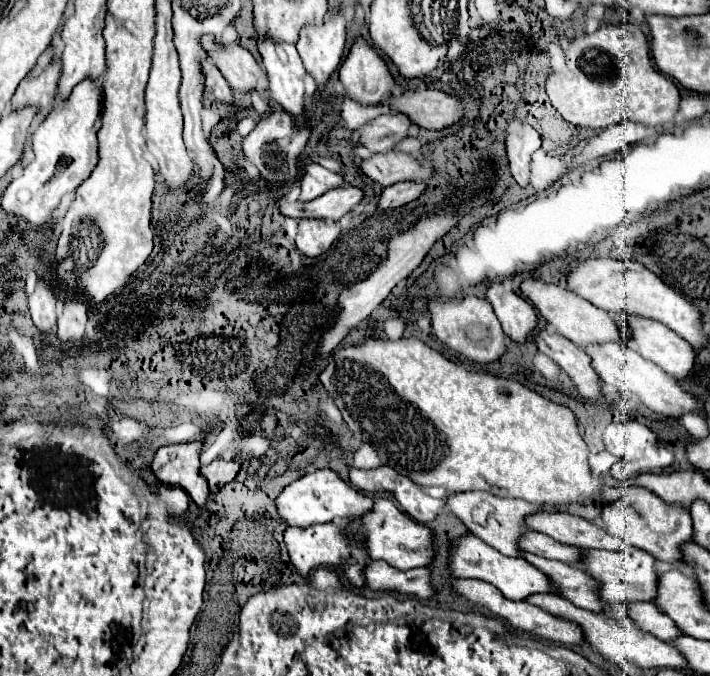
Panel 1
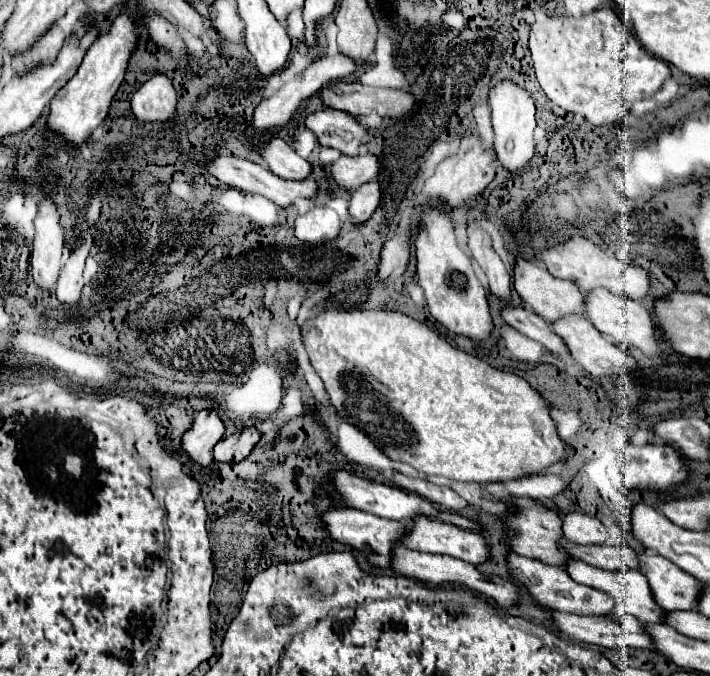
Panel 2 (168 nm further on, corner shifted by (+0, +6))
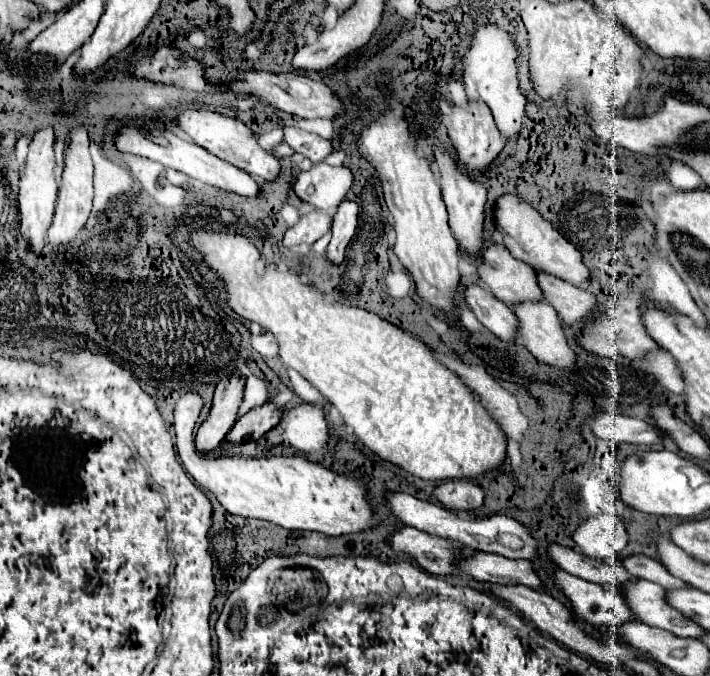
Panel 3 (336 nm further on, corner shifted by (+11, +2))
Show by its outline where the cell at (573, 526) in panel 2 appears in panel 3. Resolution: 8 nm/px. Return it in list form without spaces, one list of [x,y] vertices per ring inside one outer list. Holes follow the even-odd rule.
[[[606,512],[584,520],[574,532],[574,542],[582,554],[596,560],[606,560],[624,550],[628,544],[628,534],[624,522],[614,512]]]

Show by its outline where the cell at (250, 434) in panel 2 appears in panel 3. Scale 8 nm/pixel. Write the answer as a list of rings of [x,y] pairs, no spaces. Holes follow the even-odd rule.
[[[270,400],[264,402],[262,406],[252,408],[248,414],[244,414],[234,428],[228,432],[226,440],[230,442],[244,442],[246,438],[260,438],[264,436],[270,428],[274,428],[282,418],[282,410],[276,408]]]

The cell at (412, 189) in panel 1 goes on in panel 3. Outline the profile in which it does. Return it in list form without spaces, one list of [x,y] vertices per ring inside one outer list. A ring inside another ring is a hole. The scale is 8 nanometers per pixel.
[[[344,200],[340,204],[338,214],[334,216],[332,238],[326,248],[326,256],[328,256],[330,264],[334,264],[334,266],[342,264],[346,246],[352,240],[352,236],[356,234],[356,226],[358,226],[358,206],[356,206],[356,202]]]

